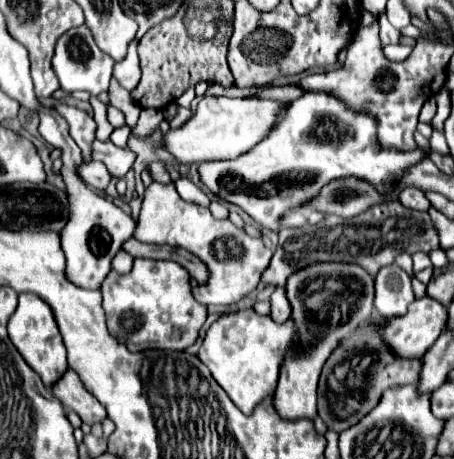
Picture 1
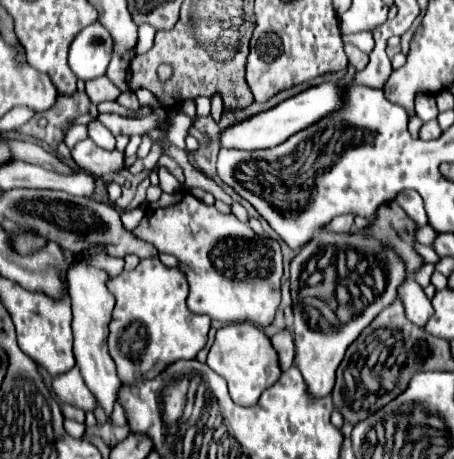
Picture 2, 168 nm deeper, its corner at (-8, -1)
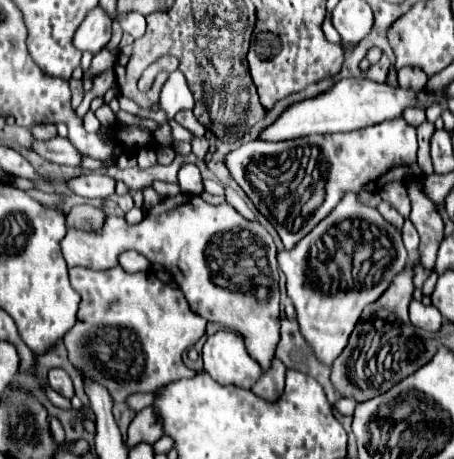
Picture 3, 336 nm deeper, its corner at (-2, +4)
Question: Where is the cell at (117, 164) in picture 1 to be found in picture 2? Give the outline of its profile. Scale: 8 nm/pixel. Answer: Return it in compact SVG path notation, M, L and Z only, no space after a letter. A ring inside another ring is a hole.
M86 138L74 146L72 158L80 168L84 168L86 172L96 174L100 178L124 170L124 152L104 150L100 146L96 146L90 138Z

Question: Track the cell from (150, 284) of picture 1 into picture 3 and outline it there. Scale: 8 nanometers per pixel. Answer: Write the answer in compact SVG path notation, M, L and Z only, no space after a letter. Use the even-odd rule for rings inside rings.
M120 265L106 271L88 267L70 267L68 271L82 301L74 327L64 335L64 345L82 379L104 383L114 403L122 403L134 393L156 391L172 379L196 375L182 363L182 353L204 335L206 319L190 311L180 289L168 287L146 271L126 273Z

